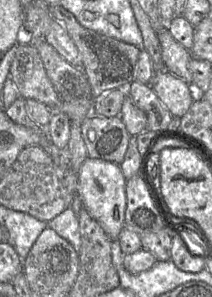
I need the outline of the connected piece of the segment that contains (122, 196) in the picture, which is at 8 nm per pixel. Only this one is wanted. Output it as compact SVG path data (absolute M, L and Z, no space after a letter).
M87 157L78 171L77 195L89 215L111 239L118 238L125 227L126 182L119 164L102 159Z

